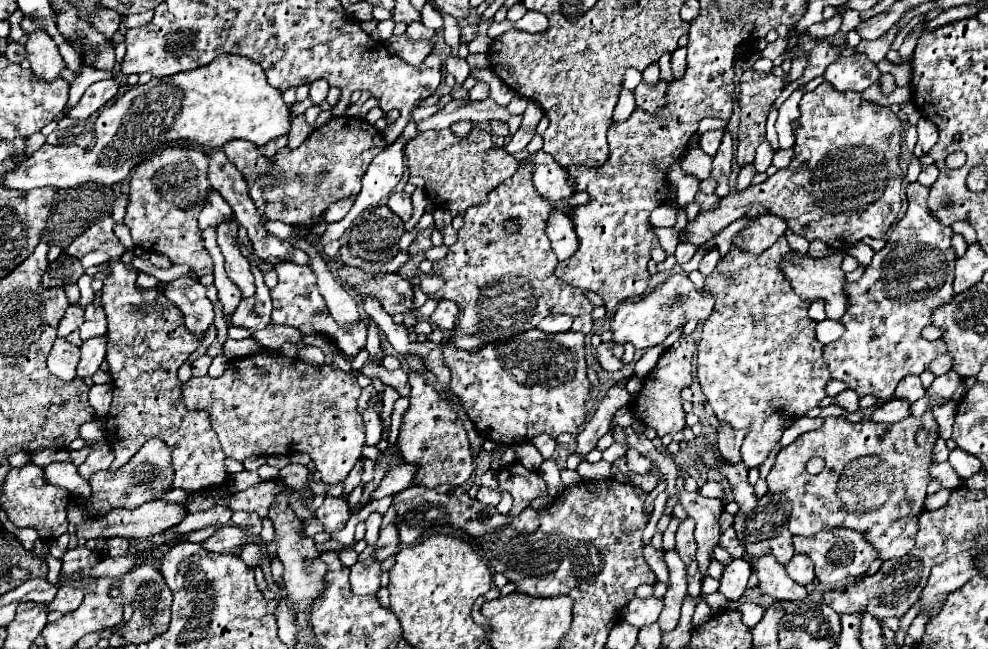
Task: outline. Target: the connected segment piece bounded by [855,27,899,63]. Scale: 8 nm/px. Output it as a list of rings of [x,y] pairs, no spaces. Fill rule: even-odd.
[[[891,27],[891,29],[889,29],[885,35],[881,35],[879,39],[873,39],[873,41],[863,39],[863,41],[855,47],[855,51],[857,51],[857,53],[865,53],[869,59],[873,59],[875,63],[879,63],[881,59],[885,59],[885,53],[889,51],[889,47],[891,47],[897,31],[899,31],[897,27]]]

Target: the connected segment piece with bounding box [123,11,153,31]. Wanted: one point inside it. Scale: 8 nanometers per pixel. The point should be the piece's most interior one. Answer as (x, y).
(133, 21)

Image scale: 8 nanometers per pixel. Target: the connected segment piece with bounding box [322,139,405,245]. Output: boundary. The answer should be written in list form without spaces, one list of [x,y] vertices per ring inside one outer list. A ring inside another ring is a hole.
[[[397,139],[393,145],[383,149],[369,163],[367,171],[361,177],[361,191],[355,197],[353,207],[349,209],[349,213],[341,221],[327,223],[327,229],[322,235],[323,245],[335,239],[341,239],[345,235],[345,231],[353,225],[353,221],[363,215],[363,211],[375,207],[377,203],[381,203],[389,197],[389,193],[395,189],[395,185],[399,183],[399,179],[405,171],[405,167],[403,167],[403,147],[405,145]]]

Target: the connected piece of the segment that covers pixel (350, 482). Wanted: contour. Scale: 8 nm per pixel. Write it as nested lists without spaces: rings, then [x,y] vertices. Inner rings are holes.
[[[359,459],[355,463],[355,467],[351,469],[351,473],[345,479],[345,493],[351,493],[359,483],[361,483],[361,475],[363,475],[363,459]]]

